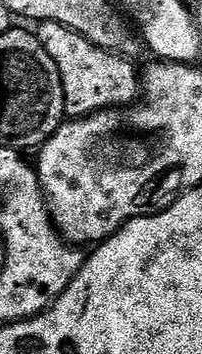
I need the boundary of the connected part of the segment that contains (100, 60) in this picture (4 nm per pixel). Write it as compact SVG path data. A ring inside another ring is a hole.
M39 22L36 34L48 57L56 61L56 69L60 69L64 105L70 119L84 119L95 111L106 111L110 107L128 107L139 98L140 75L134 72L129 58L100 49L78 31L59 23Z

